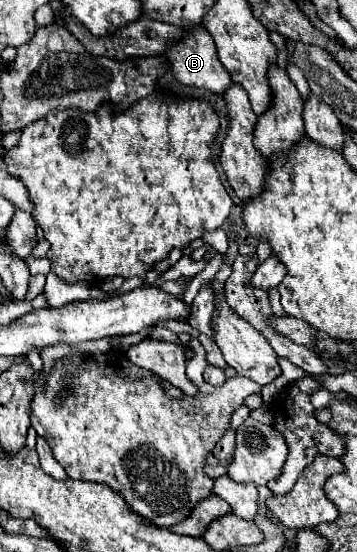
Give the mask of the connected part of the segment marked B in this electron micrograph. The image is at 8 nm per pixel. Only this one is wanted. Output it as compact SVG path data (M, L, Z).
M202 23L188 27L188 29L190 29L190 35L186 35L186 39L180 39L178 43L174 43L174 47L170 47L170 51L166 51L166 57L172 65L174 77L180 83L190 85L190 87L200 87L200 89L208 89L214 93L224 93L230 87L232 79L230 79L230 73L218 61L212 35L204 29Z

